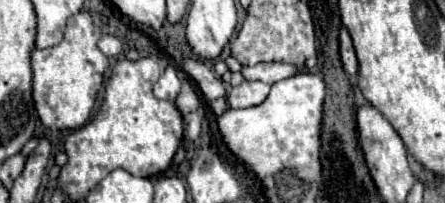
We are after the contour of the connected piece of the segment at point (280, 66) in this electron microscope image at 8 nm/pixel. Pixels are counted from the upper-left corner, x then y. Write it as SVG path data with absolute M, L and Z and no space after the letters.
M280 61L278 63L258 63L254 67L244 67L242 69L244 79L248 79L248 81L258 79L258 81L264 81L268 85L272 85L276 81L282 81L286 77L292 77L296 73L298 73L296 65L292 65L292 63L280 63Z

